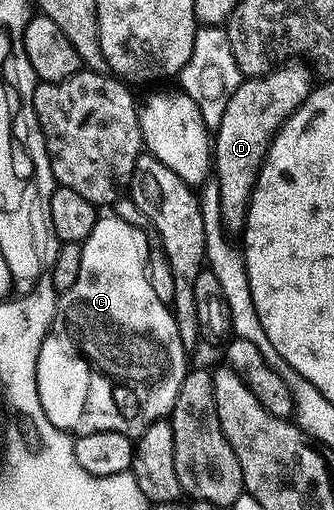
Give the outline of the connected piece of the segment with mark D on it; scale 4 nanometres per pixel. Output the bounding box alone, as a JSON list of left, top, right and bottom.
[212,64,312,235]

